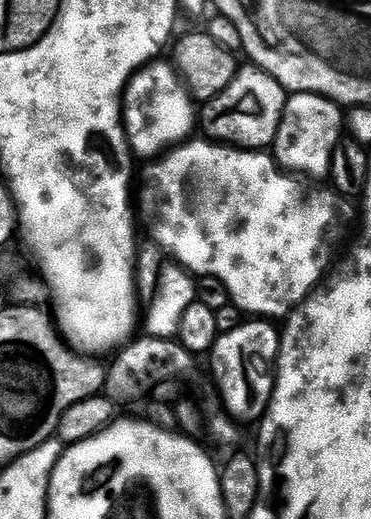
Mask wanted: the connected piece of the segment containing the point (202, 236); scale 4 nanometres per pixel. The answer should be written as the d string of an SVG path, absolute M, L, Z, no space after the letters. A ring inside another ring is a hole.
M195 138L189 139L187 142L181 143L179 146L173 147L171 150L165 151L163 155L159 158L153 159L151 161L152 164L148 169L144 172L144 177L139 177L138 180L138 188L140 184L140 208L138 204L138 216L142 221L144 219L144 224L148 227L148 232L153 236L154 239L157 240L158 243L161 244L162 247L165 248L166 251L169 252L171 259L175 261L175 263L179 264L181 268L188 269L189 272L195 274L197 277L202 276L213 276L214 278L218 278L221 280L226 286L226 290L228 291L228 298L231 303L235 304L237 308L240 309L241 313L251 314L256 318L276 318L272 316L281 316L281 318L287 318L292 315L293 310L296 309L298 305L302 303L302 301L308 299L309 296L312 295L313 292L317 291L321 287L320 279L324 276L324 271L328 268L328 263L332 260L332 248L328 245L328 235L332 232L332 227L336 224L336 215L340 212L340 203L342 203L341 197L337 195L335 191L327 183L317 182L315 179L309 178L303 174L293 174L291 171L285 170L267 151L264 150L249 150L247 148L238 148L235 146L229 146L223 142L213 142L211 139L203 138L204 140L194 140Z

